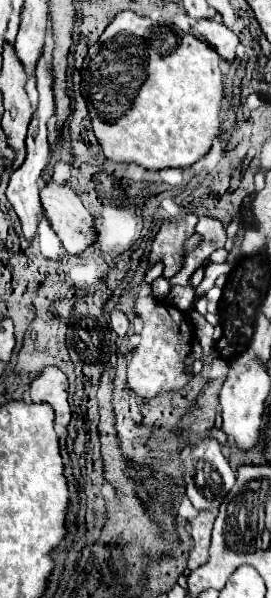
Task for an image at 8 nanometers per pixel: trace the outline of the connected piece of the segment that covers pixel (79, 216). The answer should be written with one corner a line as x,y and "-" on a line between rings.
50,181
40,191
40,201
52,229
60,237
66,251
70,255
82,255
82,251
94,243
96,227
80,197
68,185

